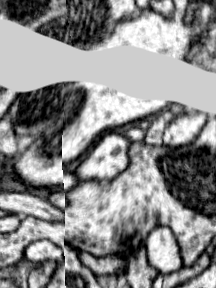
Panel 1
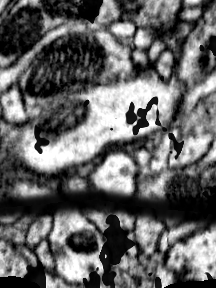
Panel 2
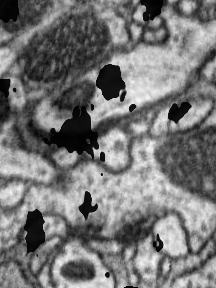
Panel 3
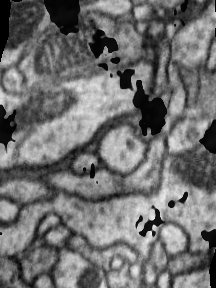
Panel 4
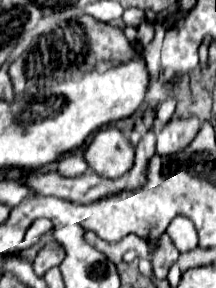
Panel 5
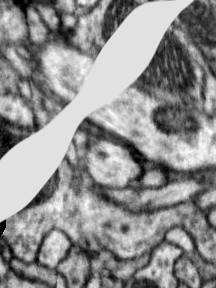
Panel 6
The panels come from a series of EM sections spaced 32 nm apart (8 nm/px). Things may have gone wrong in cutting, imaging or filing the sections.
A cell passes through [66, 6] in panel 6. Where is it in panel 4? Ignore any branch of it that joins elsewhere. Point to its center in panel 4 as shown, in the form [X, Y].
[142, 12]

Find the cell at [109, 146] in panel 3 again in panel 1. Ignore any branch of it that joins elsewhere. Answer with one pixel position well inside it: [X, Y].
[109, 156]

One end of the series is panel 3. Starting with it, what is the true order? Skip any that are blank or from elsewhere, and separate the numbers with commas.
3, 1, 2, 6, 5, 4

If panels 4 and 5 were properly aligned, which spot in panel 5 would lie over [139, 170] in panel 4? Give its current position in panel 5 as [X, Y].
[129, 175]

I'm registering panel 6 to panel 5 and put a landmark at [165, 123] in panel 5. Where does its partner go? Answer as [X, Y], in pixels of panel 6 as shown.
[25, 102]

